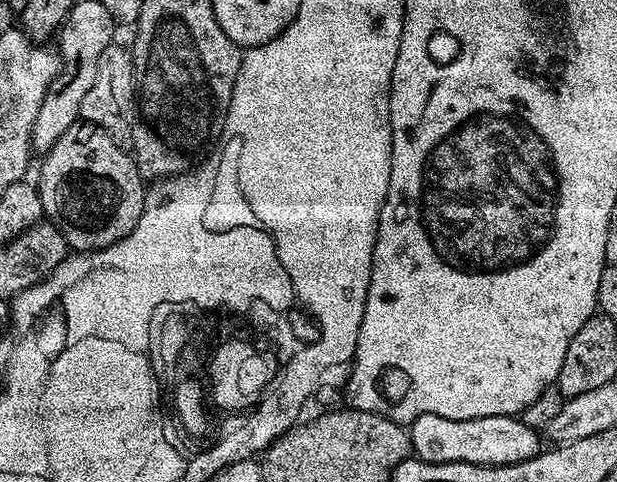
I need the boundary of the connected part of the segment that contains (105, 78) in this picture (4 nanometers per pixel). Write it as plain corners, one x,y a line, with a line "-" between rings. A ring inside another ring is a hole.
110,44
99,57
95,84
80,103
81,119
84,122
101,127
120,148
130,150
137,139
136,83
132,54
118,46

